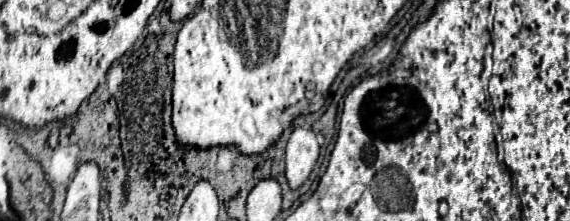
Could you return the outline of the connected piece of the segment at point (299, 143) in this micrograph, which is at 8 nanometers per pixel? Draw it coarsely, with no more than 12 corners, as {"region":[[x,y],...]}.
{"region":[[295,128],[285,150],[291,190],[303,186],[319,158],[309,128]]}

